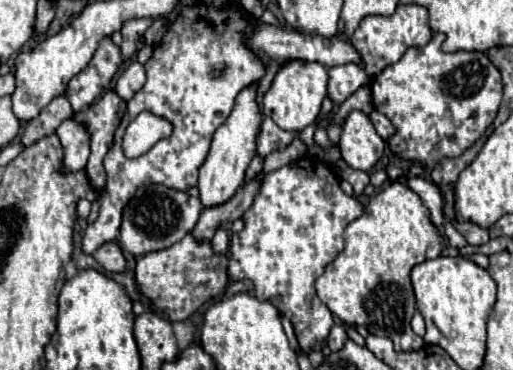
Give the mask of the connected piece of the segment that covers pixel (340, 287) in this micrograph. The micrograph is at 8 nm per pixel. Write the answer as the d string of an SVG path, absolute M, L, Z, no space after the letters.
M388 183L378 195L370 197L364 213L344 229L344 251L324 269L314 281L314 289L320 301L348 325L364 325L368 333L388 337L396 351L418 351L424 347L424 339L410 329L410 319L416 311L416 299L410 283L410 269L426 261L426 251L442 251L442 235L430 221L430 211L422 199L402 183Z

